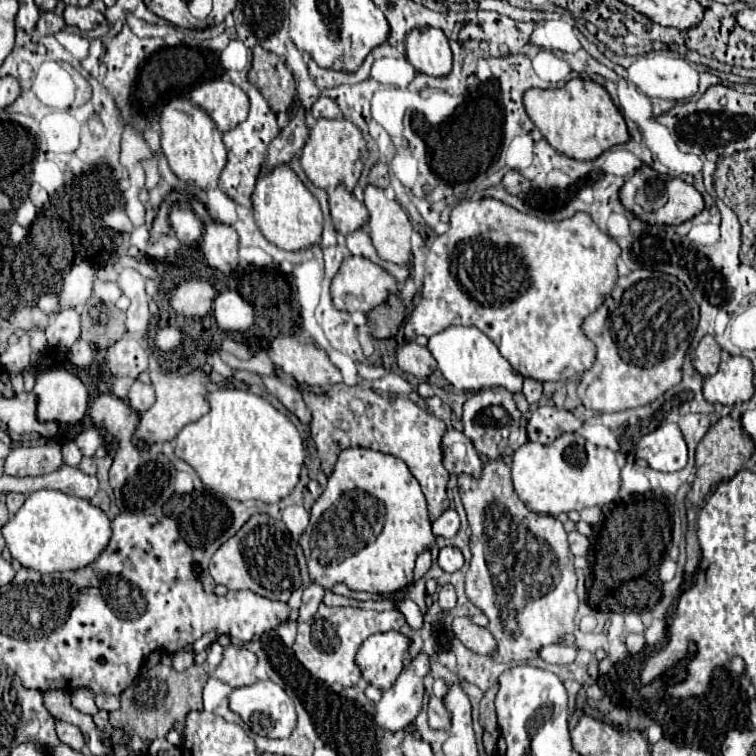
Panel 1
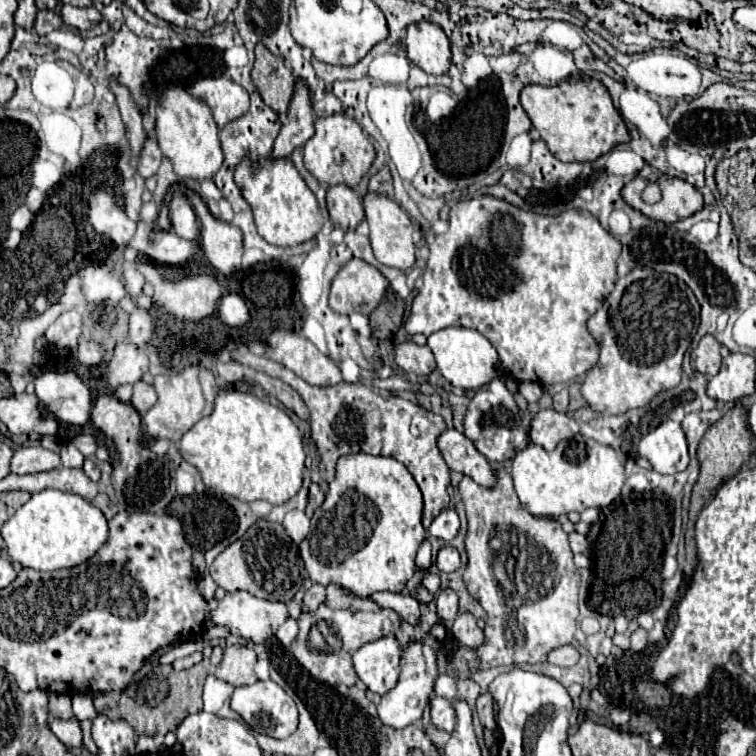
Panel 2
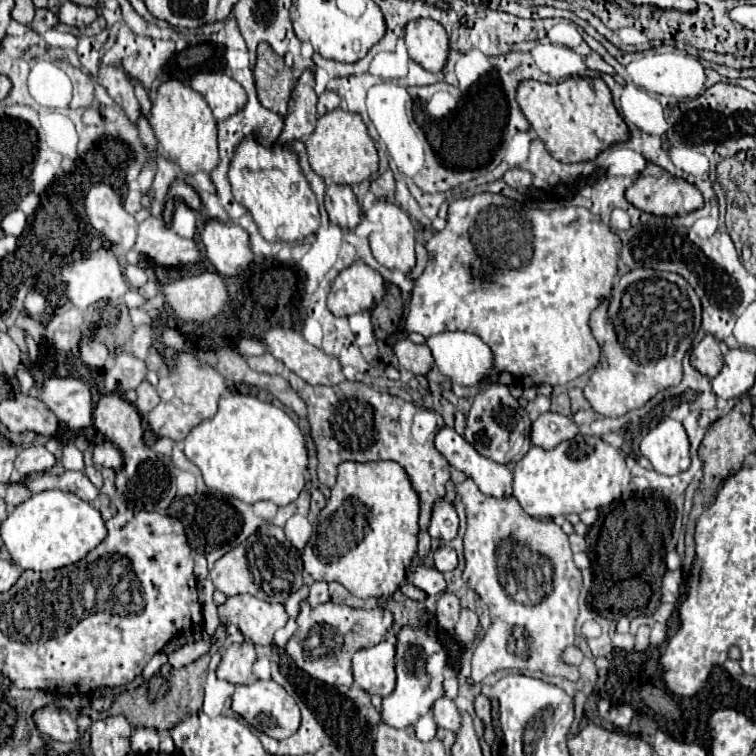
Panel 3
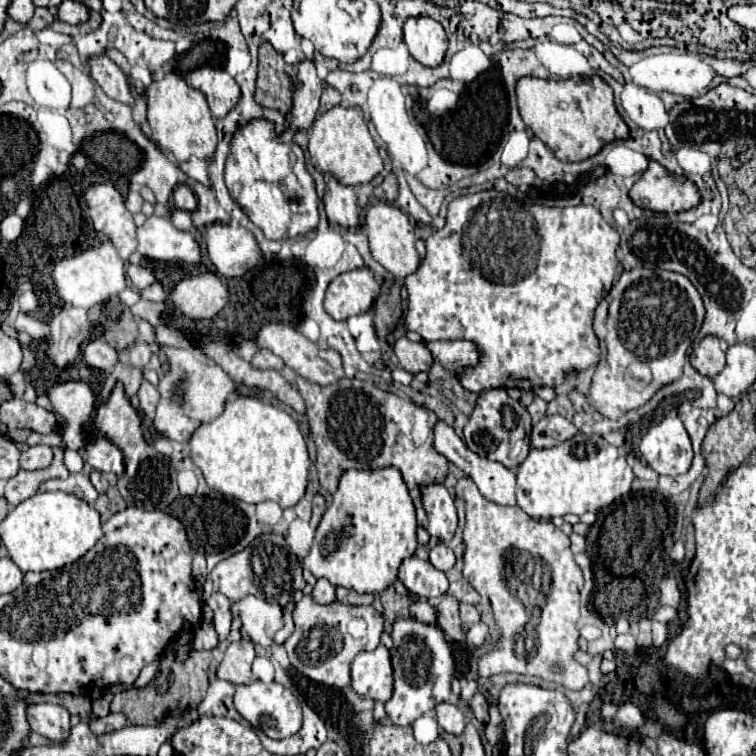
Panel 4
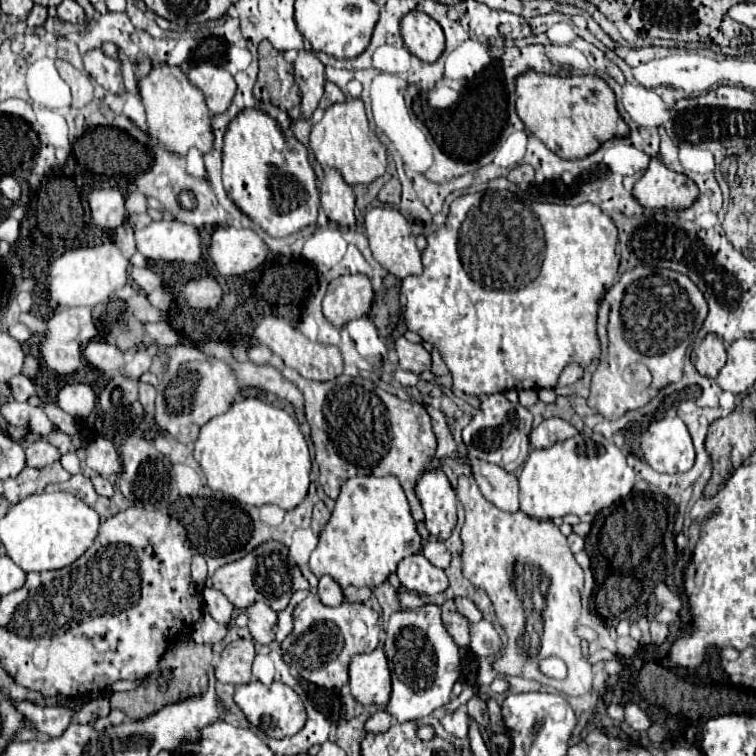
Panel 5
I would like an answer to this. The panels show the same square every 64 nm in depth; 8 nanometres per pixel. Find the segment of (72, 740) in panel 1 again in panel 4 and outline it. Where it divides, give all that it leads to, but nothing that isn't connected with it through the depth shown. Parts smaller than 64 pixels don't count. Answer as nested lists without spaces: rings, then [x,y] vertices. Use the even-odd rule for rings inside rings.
[[[32,704],[28,708],[32,732],[38,732],[54,742],[64,742],[70,736],[70,714],[58,704]]]

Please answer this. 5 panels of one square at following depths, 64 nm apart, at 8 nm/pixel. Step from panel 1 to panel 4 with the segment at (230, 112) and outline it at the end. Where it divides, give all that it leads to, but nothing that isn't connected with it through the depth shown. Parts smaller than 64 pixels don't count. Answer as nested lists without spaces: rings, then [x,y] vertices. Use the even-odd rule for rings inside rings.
[[[208,66],[190,72],[190,86],[206,96],[214,118],[224,118],[242,94],[240,86],[226,70],[214,70]]]

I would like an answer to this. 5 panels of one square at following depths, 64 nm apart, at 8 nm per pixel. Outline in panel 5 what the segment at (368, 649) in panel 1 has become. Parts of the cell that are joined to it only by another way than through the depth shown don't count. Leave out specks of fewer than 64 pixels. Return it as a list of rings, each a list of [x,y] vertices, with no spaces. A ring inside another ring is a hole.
[[[378,646],[374,652],[358,654],[350,662],[350,690],[360,704],[386,706],[390,700],[390,668],[384,648]]]

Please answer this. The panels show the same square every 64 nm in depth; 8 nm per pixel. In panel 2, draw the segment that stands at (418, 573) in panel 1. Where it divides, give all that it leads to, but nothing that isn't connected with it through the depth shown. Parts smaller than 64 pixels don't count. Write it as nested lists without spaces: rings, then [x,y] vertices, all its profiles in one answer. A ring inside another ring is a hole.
[[[426,540],[420,550],[418,550],[418,556],[416,556],[416,566],[418,570],[428,570],[432,566],[432,556],[430,556],[430,542]]]

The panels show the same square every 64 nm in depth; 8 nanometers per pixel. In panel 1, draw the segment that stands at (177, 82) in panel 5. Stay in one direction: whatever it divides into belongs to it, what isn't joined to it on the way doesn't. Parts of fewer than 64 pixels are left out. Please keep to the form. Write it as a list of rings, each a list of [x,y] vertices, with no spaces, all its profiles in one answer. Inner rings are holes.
[[[186,98],[170,100],[160,108],[160,126],[162,126],[162,152],[168,158],[172,172],[188,184],[194,184],[202,190],[218,188],[220,174],[226,166],[226,148],[222,142],[222,132],[216,128],[212,118],[204,110],[190,104]]]

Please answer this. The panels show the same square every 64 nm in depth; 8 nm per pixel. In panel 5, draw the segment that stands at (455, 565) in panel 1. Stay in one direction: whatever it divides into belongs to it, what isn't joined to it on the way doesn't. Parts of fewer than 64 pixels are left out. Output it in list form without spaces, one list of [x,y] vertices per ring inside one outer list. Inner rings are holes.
[[[428,540],[422,554],[424,554],[436,568],[442,568],[442,570],[446,570],[446,568],[450,566],[450,560],[452,560],[452,556],[450,556],[450,552],[448,552],[448,548],[444,546],[442,540],[436,540],[436,542],[434,542],[434,540]]]

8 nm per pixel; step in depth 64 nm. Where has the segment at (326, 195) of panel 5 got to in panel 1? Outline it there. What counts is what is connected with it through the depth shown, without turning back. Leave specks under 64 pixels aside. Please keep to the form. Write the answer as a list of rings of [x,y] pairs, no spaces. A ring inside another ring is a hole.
[[[338,186],[330,194],[328,202],[330,202],[330,214],[332,214],[334,228],[340,234],[350,234],[366,226],[370,220],[366,206],[360,200],[356,200],[344,186]]]

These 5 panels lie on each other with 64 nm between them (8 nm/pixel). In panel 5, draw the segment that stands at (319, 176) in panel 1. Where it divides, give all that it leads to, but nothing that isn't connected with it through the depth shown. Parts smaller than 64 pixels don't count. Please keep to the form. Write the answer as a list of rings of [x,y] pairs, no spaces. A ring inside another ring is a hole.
[[[358,98],[334,104],[324,112],[322,120],[312,126],[310,148],[322,166],[336,168],[350,186],[368,184],[386,172],[386,152],[376,134],[368,128],[364,104]]]

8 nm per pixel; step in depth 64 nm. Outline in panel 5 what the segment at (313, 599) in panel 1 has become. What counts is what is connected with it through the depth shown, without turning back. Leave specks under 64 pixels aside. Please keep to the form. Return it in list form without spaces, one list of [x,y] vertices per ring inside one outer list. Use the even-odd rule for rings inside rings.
[[[322,576],[320,578],[320,584],[318,584],[318,598],[322,604],[326,606],[340,606],[342,604],[342,588],[336,586],[336,582],[328,576]]]

